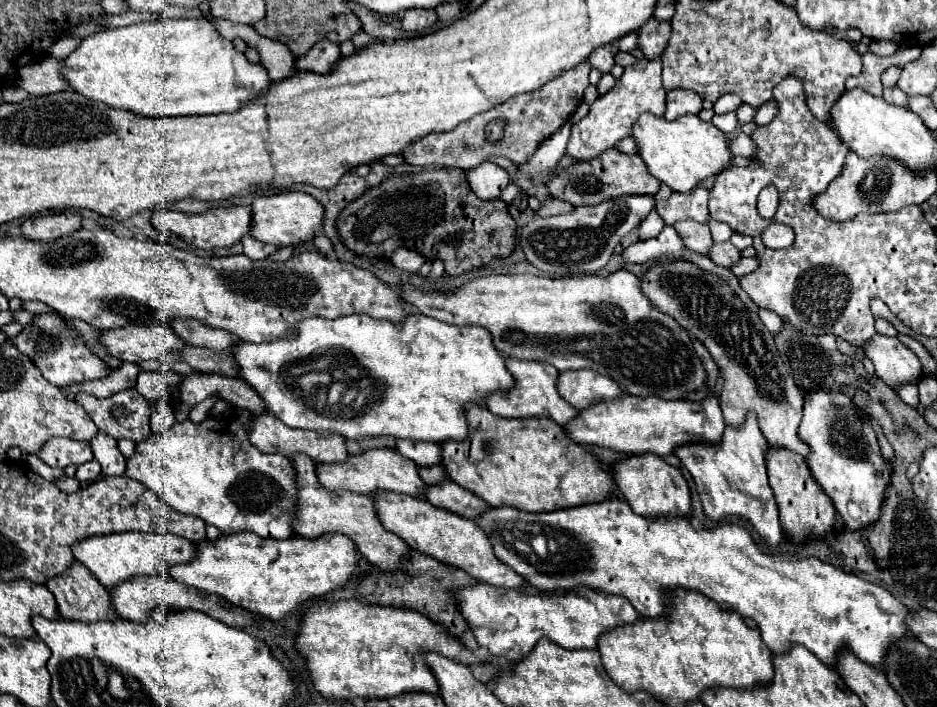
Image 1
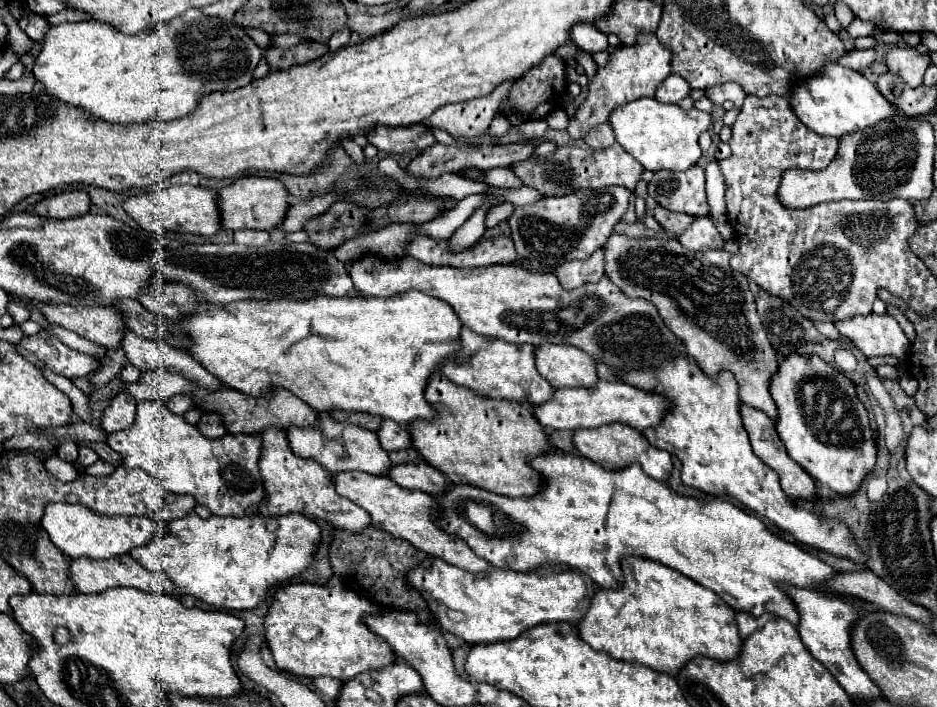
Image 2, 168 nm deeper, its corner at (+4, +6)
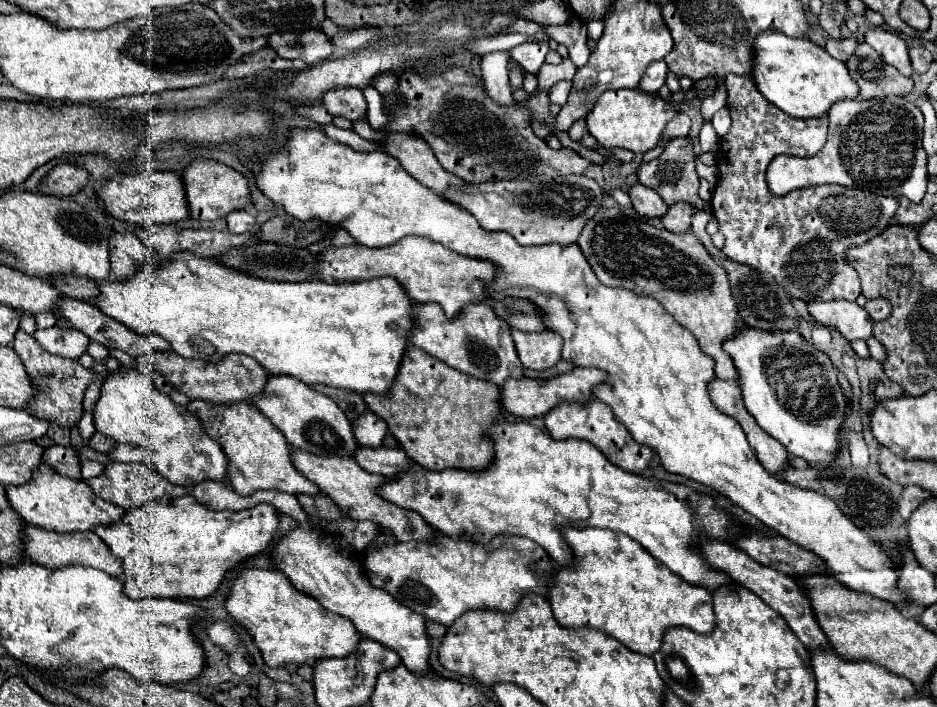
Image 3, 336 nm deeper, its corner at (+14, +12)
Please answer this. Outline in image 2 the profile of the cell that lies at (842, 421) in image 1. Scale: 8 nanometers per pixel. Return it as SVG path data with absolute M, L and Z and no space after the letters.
M789 354L779 360L777 372L769 380L769 392L777 406L777 418L775 418L775 430L781 438L781 442L787 448L787 454L799 462L815 480L819 480L823 486L829 486L831 490L847 496L853 494L863 478L871 472L875 466L875 442L867 418L865 406L859 402L855 394L855 384L837 368L823 362L817 356L801 356L801 354Z

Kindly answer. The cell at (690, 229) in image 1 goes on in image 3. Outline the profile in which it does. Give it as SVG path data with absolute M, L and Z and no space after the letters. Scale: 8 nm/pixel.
M635 184L629 190L629 196L631 196L635 212L643 218L663 218L665 212L669 210L669 206L661 200L661 196L657 192L643 184Z

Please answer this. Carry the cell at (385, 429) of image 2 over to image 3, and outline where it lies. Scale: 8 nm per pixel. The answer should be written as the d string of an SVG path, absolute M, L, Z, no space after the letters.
M367 410L365 414L361 414L353 422L353 432L355 432L355 438L357 438L357 442L361 446L379 448L383 438L385 438L385 434L387 434L387 424L377 414Z

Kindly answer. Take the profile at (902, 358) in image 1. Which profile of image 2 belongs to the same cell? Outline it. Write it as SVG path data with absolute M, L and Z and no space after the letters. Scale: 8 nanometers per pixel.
M889 314L853 316L835 322L841 336L849 338L867 358L871 356L897 356L907 358L911 342L903 334L897 320Z

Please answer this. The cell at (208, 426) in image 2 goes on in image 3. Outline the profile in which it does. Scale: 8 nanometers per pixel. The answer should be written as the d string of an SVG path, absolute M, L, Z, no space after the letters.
M195 400L189 402L187 412L195 414L201 420L207 436L223 446L225 454L229 456L229 480L233 480L233 488L235 492L241 492L241 496L251 496L251 492L259 490L317 496L319 490L315 484L293 466L291 446L285 436L259 410L253 408L253 404L233 404L221 408L203 400Z

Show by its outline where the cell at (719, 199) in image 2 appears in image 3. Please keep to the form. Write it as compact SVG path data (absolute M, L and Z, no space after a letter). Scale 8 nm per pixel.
M705 122L705 124L703 124L703 130L701 130L701 134L699 134L699 144L701 144L701 150L703 150L703 152L717 152L719 136L717 136L717 132L713 130L711 122Z

